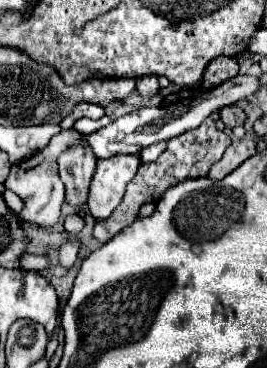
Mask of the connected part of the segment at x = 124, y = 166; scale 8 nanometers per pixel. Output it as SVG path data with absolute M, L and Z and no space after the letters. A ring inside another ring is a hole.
M114 155L98 161L88 199L88 209L94 219L102 221L116 209L138 167L138 155Z

